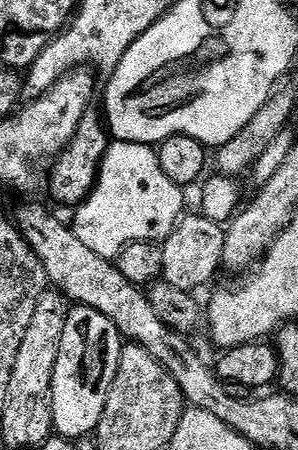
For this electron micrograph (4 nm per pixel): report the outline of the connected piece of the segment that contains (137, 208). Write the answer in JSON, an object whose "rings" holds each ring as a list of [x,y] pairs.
{"rings":[[[109,143],[92,193],[70,220],[72,232],[94,254],[115,261],[116,255],[134,242],[163,242],[185,215],[185,189],[166,178],[156,154],[157,149],[150,144]]]}

